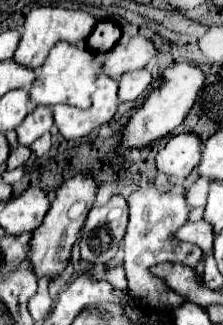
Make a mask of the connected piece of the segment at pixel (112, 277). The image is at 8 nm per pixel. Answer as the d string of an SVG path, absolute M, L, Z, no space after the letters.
M117 267L117 269L111 269L109 273L103 273L105 279L113 285L113 287L121 287L121 289L127 289L127 277L125 277L125 271L123 267Z

